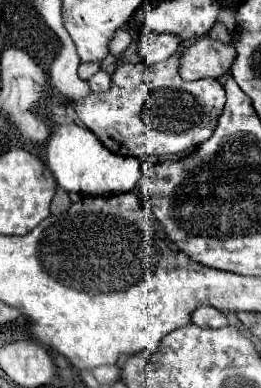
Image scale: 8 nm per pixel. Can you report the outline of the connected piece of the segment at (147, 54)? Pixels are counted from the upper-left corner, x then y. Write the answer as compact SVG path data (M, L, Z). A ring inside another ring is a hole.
M144 29L138 39L137 52L144 63L154 65L172 57L182 47L180 43L182 41L178 41L178 37L170 37L166 33L150 33L150 29Z

